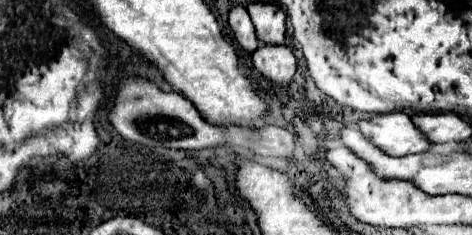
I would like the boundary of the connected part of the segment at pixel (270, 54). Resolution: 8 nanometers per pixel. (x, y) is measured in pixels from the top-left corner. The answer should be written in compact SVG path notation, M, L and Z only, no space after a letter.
M262 44L252 54L254 68L276 84L286 84L296 72L296 58L288 46Z

